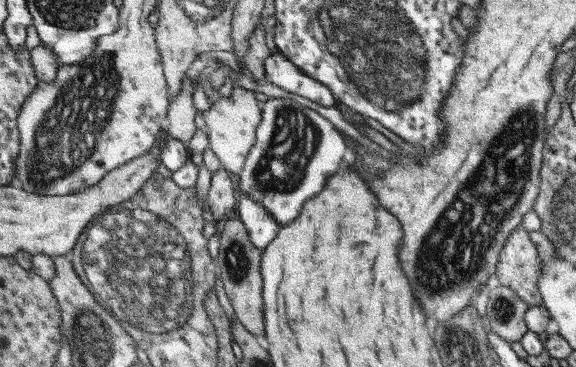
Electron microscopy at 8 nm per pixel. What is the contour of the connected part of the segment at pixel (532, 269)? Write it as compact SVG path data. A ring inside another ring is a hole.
M520 226L506 237L499 250L493 283L511 289L528 307L543 307L537 290L539 268L537 250L528 232Z

